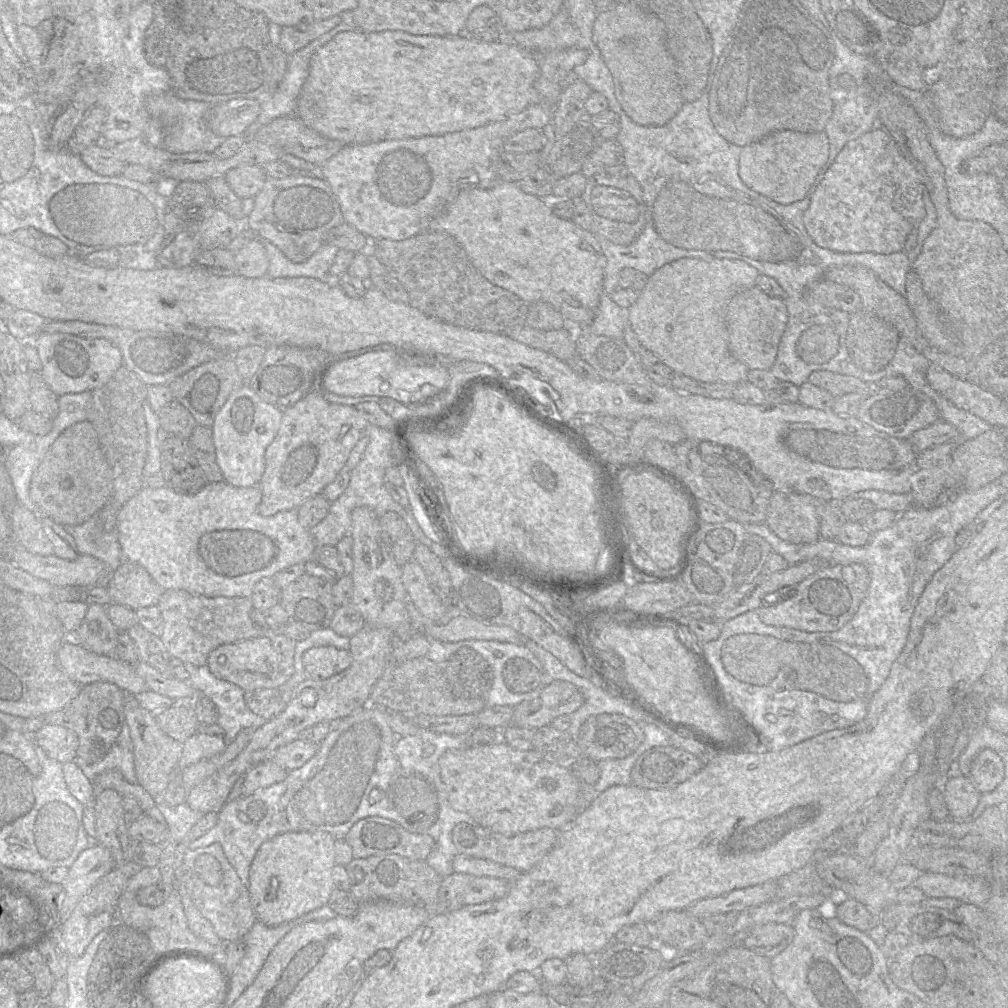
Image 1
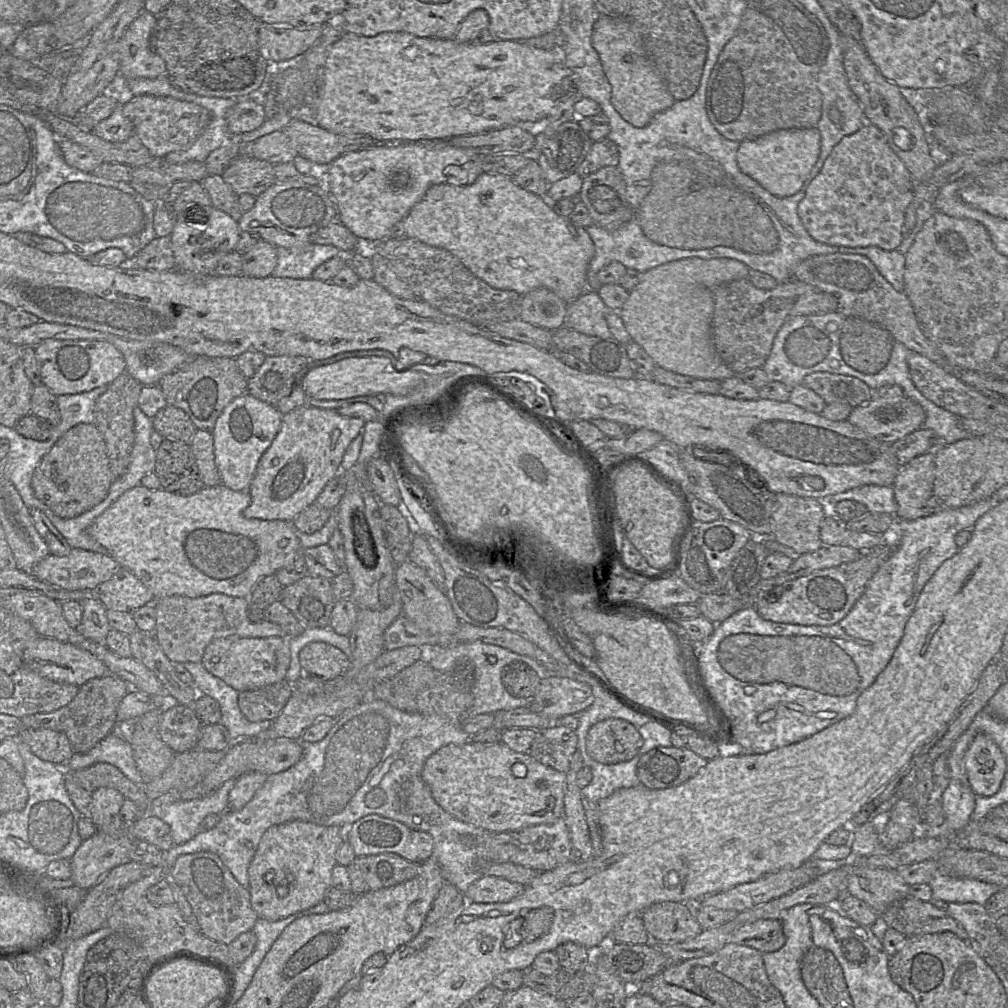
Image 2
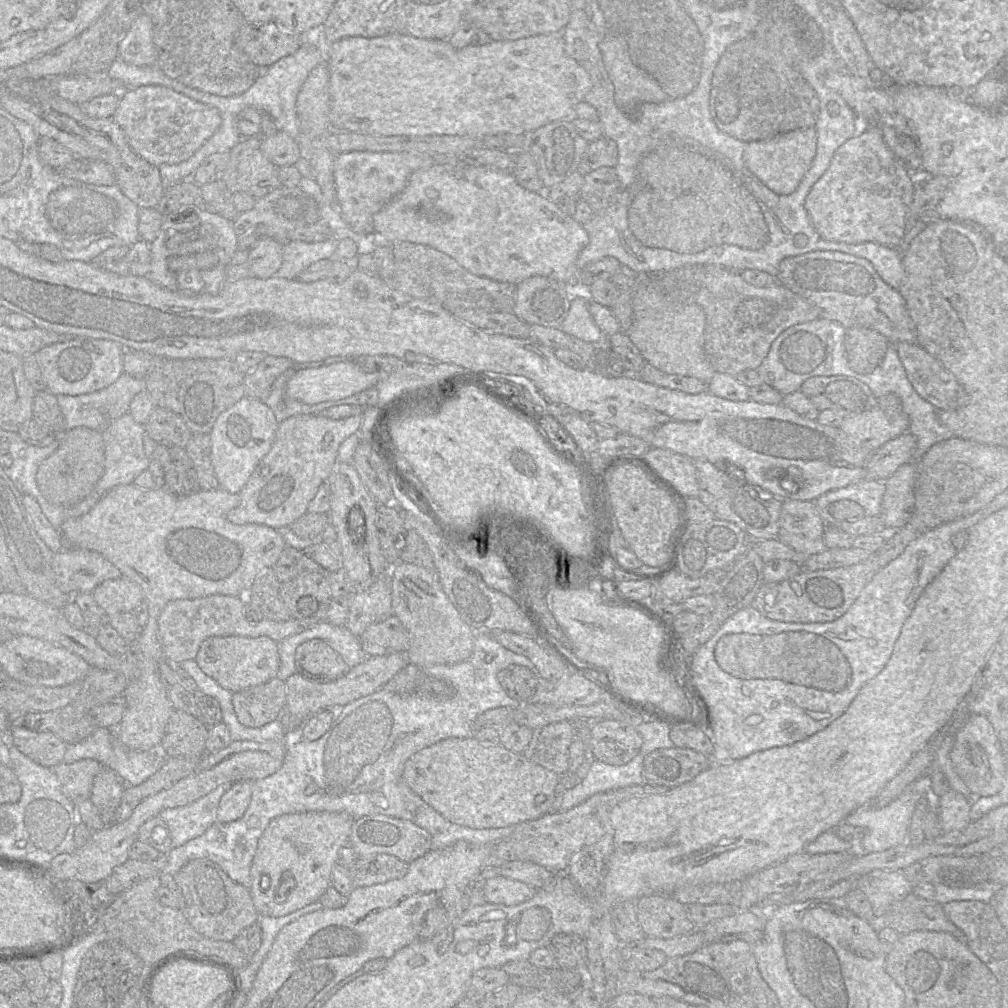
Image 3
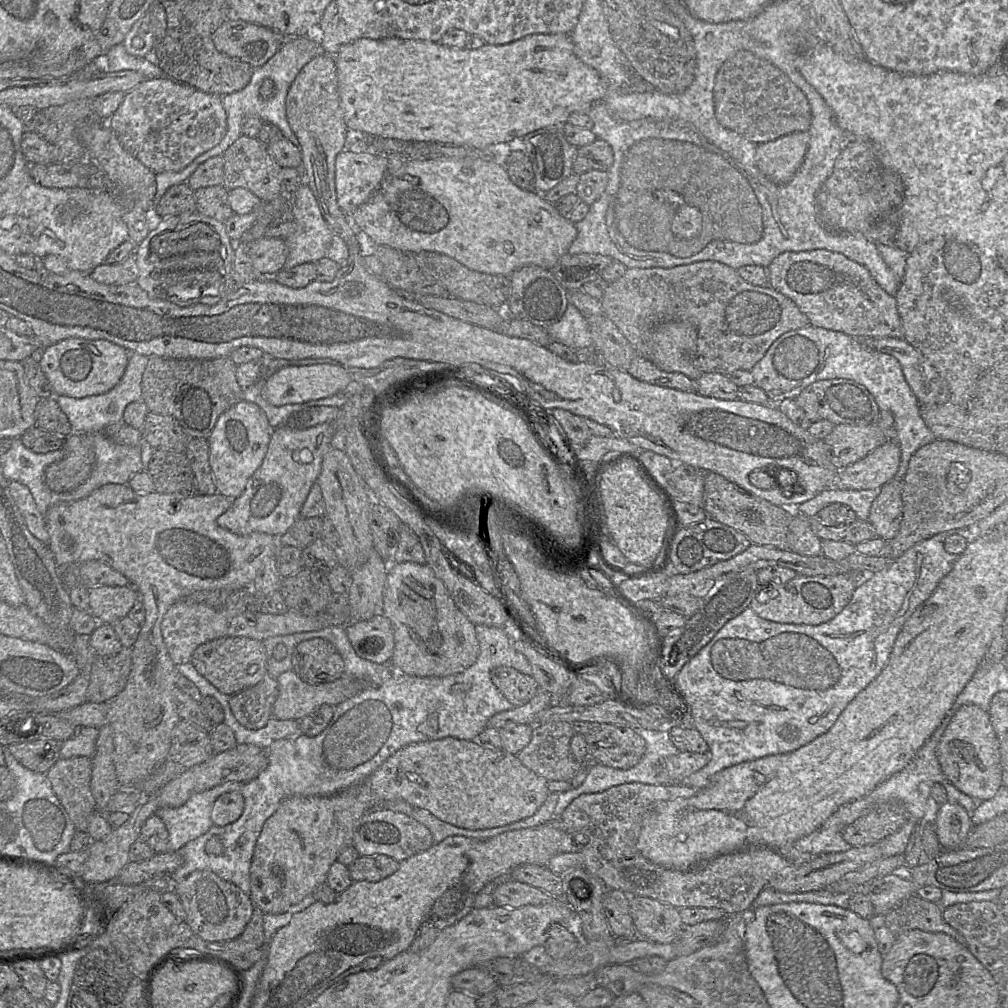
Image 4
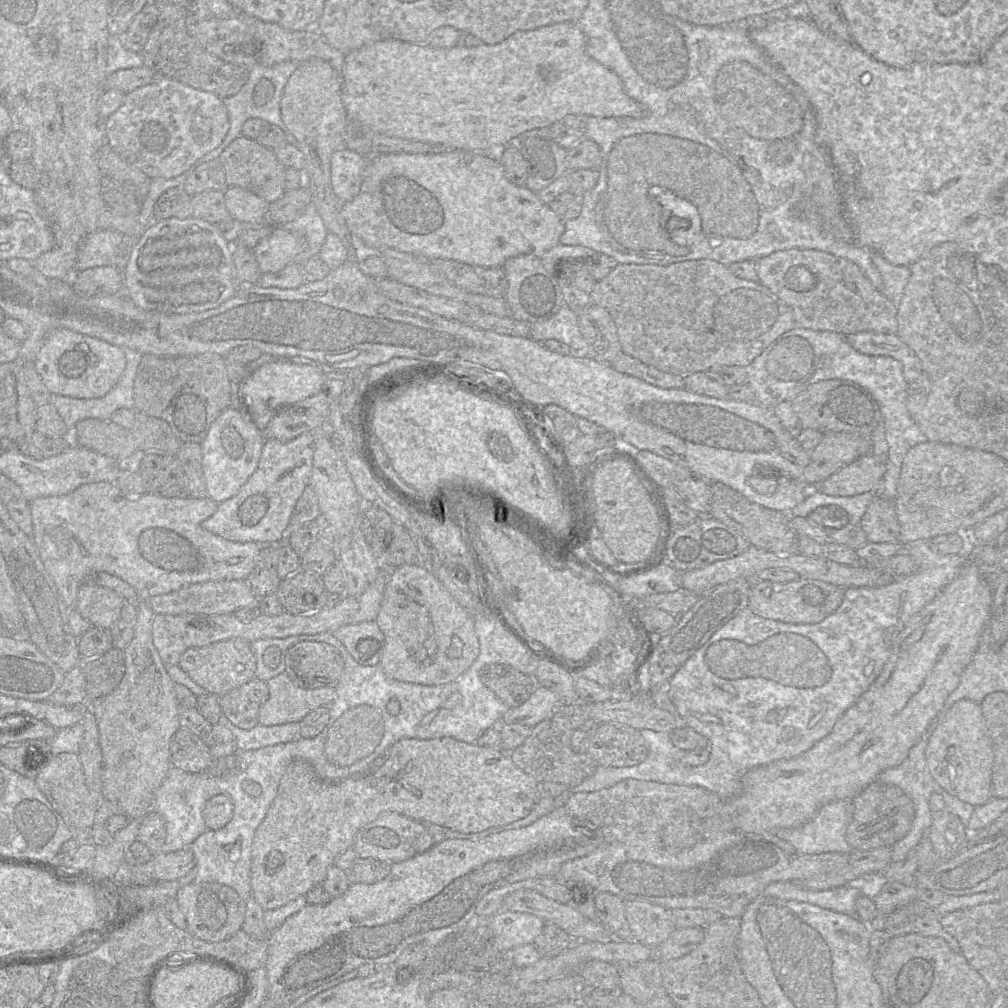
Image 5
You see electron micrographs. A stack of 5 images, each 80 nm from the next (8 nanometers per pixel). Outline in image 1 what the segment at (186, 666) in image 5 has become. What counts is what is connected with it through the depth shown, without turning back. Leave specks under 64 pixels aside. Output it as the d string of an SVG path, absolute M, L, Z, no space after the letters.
M276 633L234 643L222 644L213 649L207 658L207 667L216 678L228 681L244 691L278 687L289 681L294 672L296 641Z

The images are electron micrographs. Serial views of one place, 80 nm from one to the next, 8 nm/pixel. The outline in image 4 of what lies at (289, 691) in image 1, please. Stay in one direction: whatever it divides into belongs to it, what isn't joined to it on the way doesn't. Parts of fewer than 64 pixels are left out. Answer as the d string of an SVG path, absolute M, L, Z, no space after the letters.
M266 675L254 686L231 695L229 706L241 725L256 730L264 727L272 718L272 708L278 695L277 680Z

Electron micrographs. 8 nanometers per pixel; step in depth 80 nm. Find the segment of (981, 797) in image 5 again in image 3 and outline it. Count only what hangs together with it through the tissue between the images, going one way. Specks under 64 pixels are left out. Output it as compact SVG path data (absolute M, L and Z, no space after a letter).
M969 715L956 732L950 752L952 765L973 795L982 797L998 793L1004 782L1006 757L993 726L982 715Z

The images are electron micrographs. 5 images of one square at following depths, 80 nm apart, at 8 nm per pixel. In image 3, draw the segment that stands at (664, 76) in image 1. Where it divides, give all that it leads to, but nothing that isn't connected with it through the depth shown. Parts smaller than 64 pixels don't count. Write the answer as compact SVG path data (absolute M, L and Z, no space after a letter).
M609 31L599 44L608 76L614 85L614 101L617 107L631 118L636 118L637 109L643 103L659 103L669 99L659 83L631 58L626 39Z

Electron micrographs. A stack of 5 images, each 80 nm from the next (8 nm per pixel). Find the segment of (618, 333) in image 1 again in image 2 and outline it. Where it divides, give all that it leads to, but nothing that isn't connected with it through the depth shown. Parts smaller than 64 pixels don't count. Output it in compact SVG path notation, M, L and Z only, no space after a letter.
M586 290L568 303L564 326L589 336L612 339L606 322L608 310L597 291Z

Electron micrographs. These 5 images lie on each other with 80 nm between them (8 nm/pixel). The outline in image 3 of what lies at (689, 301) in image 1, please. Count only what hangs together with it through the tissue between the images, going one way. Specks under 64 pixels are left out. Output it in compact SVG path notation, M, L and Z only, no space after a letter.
M638 273L633 284L632 324L626 332L645 361L667 374L709 382L716 373L704 353L706 316L697 304L668 302L660 293L658 274Z

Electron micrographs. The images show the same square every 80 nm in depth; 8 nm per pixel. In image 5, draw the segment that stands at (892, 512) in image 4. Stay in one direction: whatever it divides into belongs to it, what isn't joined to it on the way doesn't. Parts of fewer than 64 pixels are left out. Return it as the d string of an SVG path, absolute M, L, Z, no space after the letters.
M875 496L860 522L868 542L898 543L900 525L895 501Z

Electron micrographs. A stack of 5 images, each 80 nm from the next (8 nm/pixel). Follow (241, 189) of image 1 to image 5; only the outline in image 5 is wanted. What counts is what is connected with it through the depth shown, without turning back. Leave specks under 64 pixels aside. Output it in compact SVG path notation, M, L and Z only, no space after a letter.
M243 135L232 141L219 156L228 186L238 186L262 197L270 204L286 191L284 175L286 167L280 163L274 151L261 145L255 139Z

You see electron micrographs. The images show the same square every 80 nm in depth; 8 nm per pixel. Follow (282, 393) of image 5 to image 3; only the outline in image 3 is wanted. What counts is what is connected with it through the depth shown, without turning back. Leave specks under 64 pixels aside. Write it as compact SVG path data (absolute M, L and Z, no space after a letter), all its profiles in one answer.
M347 359L320 367L297 370L286 384L286 394L289 398L305 404L318 404L352 396L375 387L377 382L378 371L365 371L354 362L354 359Z

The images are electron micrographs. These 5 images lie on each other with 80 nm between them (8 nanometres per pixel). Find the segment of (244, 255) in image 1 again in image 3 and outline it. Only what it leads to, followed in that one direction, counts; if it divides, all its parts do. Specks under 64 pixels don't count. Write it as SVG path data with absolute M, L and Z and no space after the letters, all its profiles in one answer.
M261 237L249 248L249 277L265 279L274 276L282 264L283 244L270 237Z

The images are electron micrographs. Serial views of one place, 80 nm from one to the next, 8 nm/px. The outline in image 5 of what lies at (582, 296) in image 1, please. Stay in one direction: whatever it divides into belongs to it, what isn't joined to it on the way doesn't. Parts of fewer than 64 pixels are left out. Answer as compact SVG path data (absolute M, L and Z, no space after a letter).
M456 148L438 154L382 153L369 157L360 191L351 201L342 205L342 216L351 234L360 237L370 247L393 248L430 260L450 259L485 268L502 267L507 259L523 254L534 254L540 258L546 251L560 243L560 237L565 229L565 219L543 203L537 193L526 186L517 186L506 178L500 161L491 159L482 154L482 151L473 152Z

